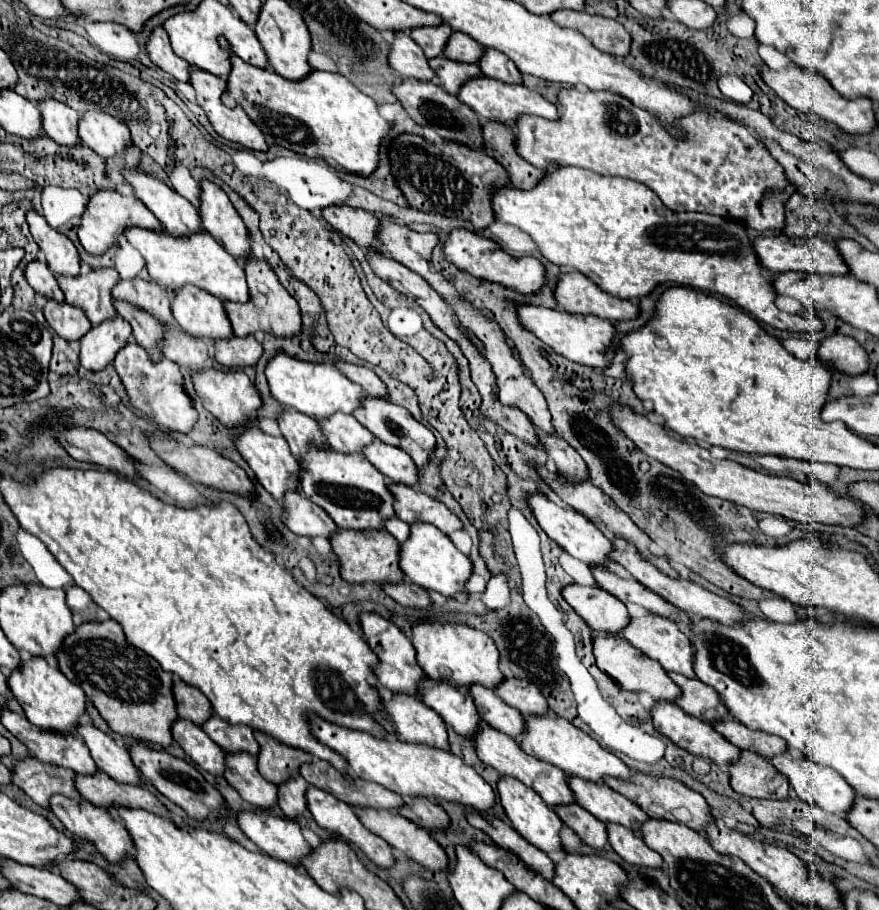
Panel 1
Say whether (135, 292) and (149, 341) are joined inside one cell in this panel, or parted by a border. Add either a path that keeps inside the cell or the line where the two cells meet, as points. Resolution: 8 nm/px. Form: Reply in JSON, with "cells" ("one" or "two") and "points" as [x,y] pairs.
{"cells":"two","points":[[113,299],[123,300],[130,302],[131,305],[138,306],[139,309],[155,316],[162,324]]}

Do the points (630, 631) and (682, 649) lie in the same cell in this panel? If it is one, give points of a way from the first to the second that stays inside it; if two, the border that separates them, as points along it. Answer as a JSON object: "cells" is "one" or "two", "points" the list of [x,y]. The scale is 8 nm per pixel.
{"cells":"one","points":[[647,635],[672,648]]}

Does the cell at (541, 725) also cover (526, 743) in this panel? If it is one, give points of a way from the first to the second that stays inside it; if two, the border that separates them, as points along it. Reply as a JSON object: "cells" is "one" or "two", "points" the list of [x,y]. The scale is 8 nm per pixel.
{"cells":"one","points":[[536,735]]}

